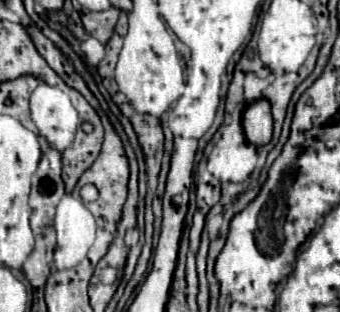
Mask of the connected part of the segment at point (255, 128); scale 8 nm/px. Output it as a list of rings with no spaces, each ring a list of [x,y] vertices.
[[[257,100],[249,104],[243,112],[243,132],[253,146],[265,146],[273,136],[273,116],[267,100]]]

